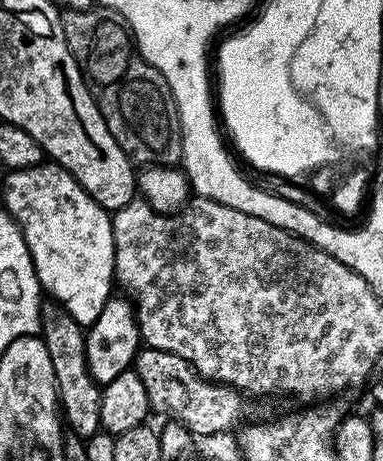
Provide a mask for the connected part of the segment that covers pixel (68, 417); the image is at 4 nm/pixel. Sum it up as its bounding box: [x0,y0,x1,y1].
[40,302,102,441]

